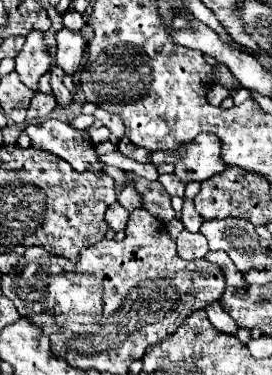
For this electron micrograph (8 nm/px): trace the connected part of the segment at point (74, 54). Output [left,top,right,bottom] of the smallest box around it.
[54,27,84,75]

